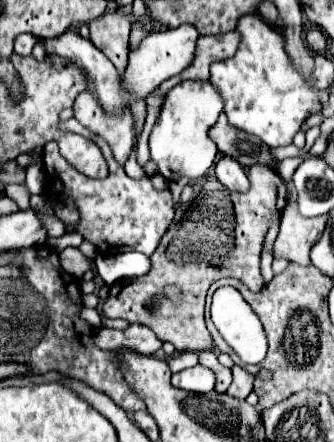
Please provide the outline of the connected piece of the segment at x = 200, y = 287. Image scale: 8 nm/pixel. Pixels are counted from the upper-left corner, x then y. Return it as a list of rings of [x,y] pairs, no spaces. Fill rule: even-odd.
[[[257,164],[247,174],[251,186],[243,194],[231,192],[219,180],[205,182],[183,220],[163,234],[159,248],[151,256],[151,270],[127,284],[123,280],[115,282],[103,304],[103,314],[107,318],[123,318],[129,324],[145,324],[159,340],[171,342],[179,352],[209,350],[213,340],[203,318],[209,286],[225,276],[239,278],[253,292],[265,286],[261,274],[263,238],[269,228],[269,216],[281,212],[285,206],[281,178],[271,168]],[[165,286],[177,286],[181,290],[181,302],[171,302],[165,296]]]

